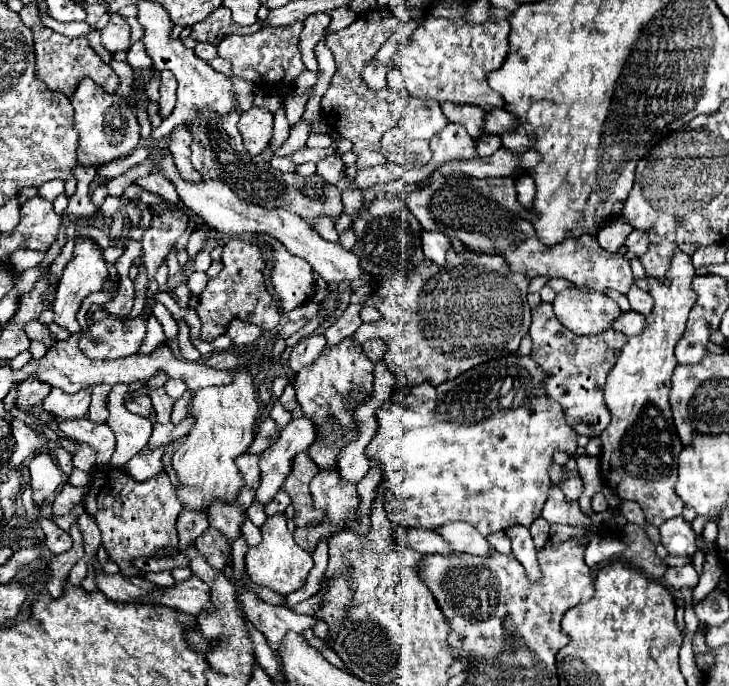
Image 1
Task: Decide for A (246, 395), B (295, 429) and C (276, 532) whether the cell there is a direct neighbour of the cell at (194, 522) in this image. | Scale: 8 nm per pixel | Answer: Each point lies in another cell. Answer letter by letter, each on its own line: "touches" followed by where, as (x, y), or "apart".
A: touches (194, 511)
B: apart
C: apart

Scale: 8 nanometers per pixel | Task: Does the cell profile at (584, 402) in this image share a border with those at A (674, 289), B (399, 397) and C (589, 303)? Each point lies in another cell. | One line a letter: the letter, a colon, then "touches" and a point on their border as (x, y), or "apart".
A: touches (604, 386)
B: touches (551, 398)
C: touches (572, 330)

